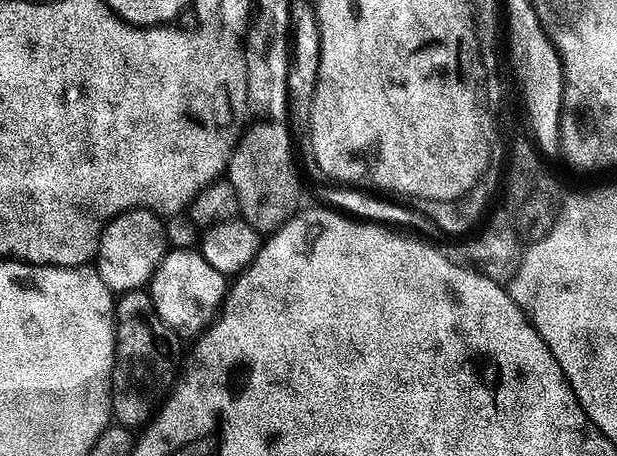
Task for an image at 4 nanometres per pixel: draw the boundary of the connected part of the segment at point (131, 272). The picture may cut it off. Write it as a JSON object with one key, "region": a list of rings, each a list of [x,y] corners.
{"region":[[[135,208],[118,214],[104,227],[94,267],[113,294],[134,292],[143,289],[151,281],[167,251],[169,246],[164,233],[164,220],[155,212]]]}

